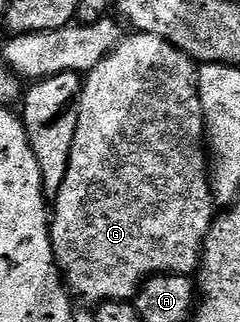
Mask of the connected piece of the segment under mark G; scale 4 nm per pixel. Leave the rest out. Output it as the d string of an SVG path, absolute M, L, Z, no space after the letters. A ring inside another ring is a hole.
M132 32L124 36L112 53L105 55L97 67L93 67L83 77L83 90L79 96L79 122L77 135L73 139L73 151L69 172L61 191L53 199L53 212L50 214L51 246L55 252L55 264L70 292L76 298L84 297L87 301L131 301L139 292L144 281L156 273L181 273L191 275L199 268L203 255L203 241L211 229L211 223L217 216L215 197L211 193L209 176L209 153L205 148L205 126L203 108L199 94L199 70L196 62L185 55L173 43L157 35Z

